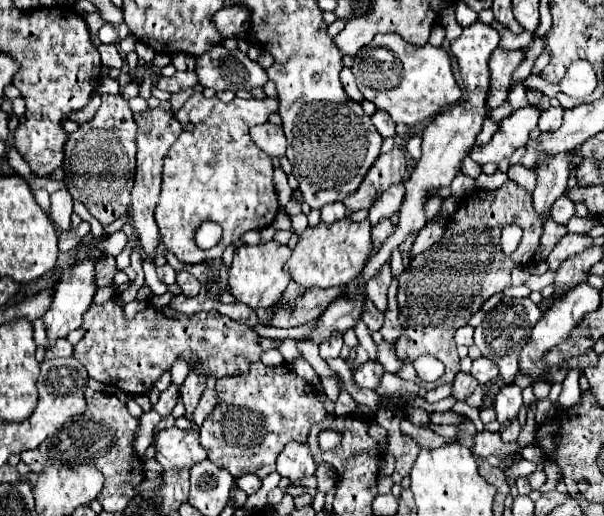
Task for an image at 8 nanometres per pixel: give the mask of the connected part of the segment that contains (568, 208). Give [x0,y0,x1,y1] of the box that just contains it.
[550,196,574,224]

